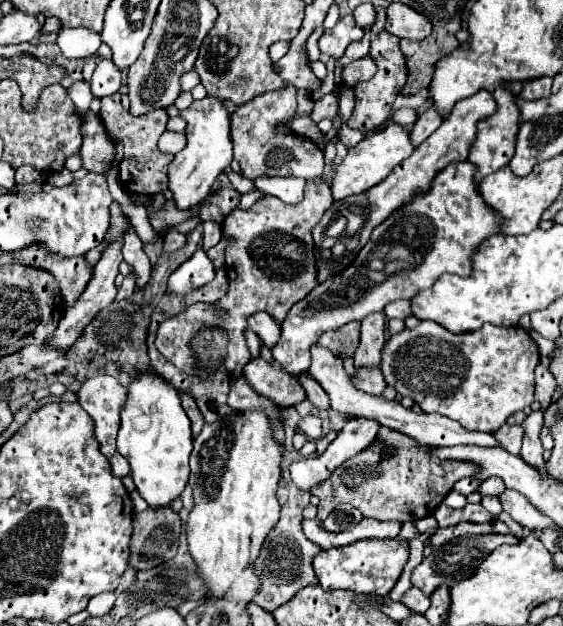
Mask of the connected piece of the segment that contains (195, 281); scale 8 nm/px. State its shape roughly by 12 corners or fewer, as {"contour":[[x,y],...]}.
{"contour":[[197,250],[171,276],[167,292],[185,296],[215,278],[215,266]]}

